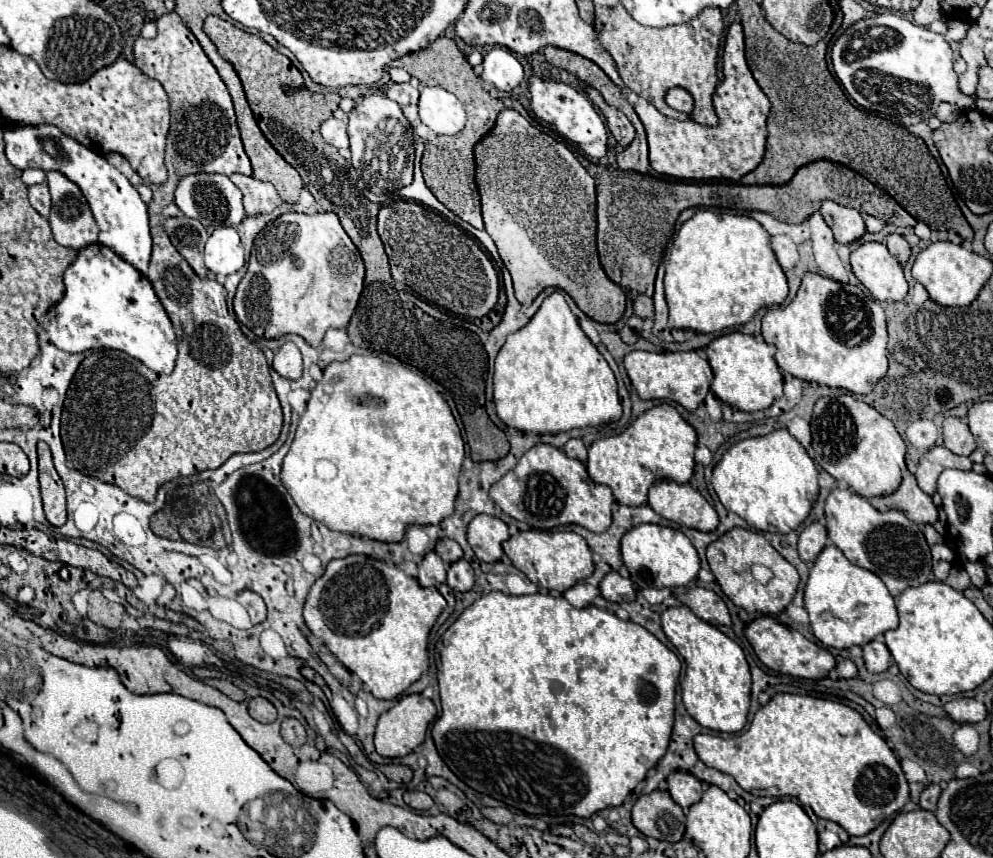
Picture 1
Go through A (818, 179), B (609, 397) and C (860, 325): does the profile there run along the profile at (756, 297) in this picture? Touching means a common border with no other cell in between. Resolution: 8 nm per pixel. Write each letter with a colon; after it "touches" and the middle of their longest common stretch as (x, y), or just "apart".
A: touches (665, 248)
B: apart
C: touches (772, 306)

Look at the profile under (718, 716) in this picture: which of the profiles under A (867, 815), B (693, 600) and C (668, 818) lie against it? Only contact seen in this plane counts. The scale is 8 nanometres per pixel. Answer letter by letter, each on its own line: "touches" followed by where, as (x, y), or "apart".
A: touches (738, 732)
B: touches (698, 616)
C: apart

